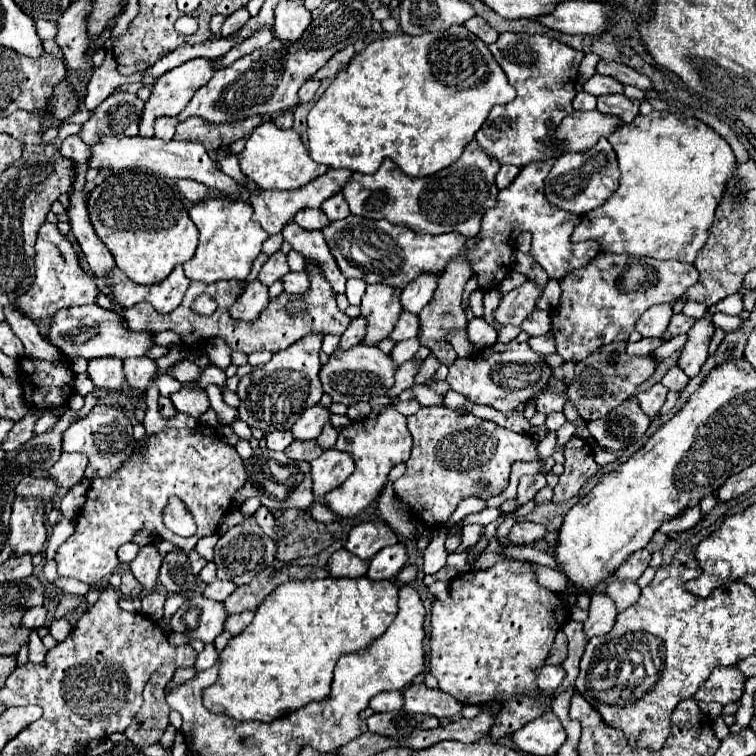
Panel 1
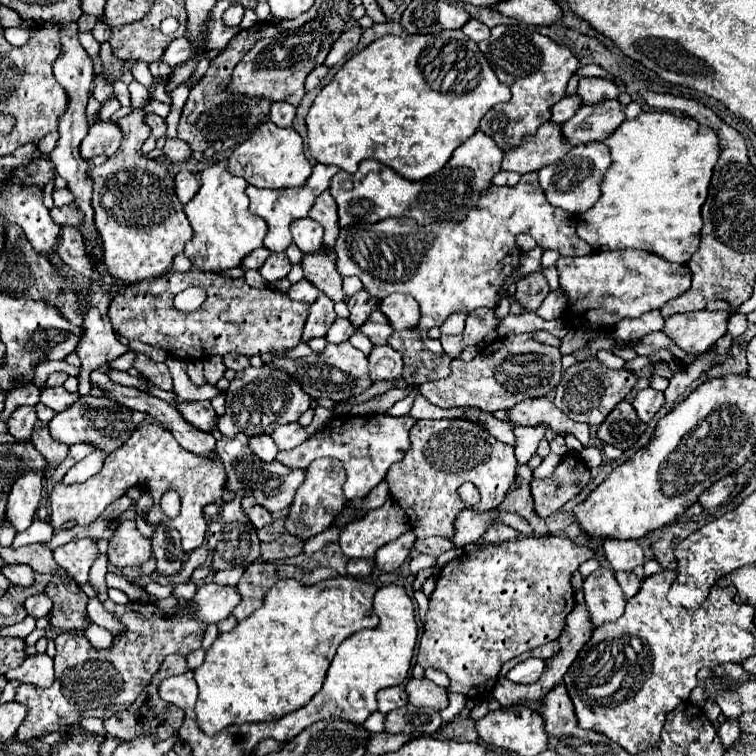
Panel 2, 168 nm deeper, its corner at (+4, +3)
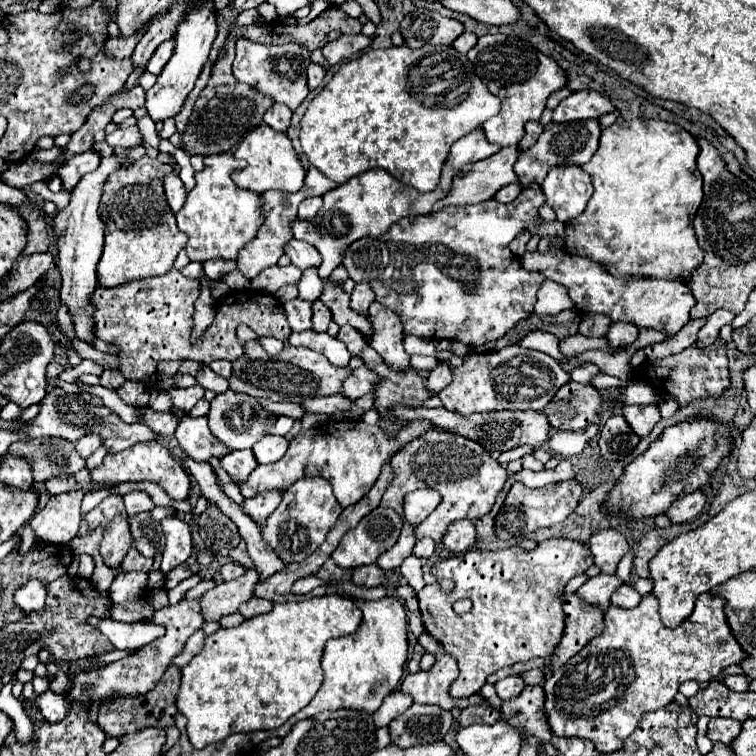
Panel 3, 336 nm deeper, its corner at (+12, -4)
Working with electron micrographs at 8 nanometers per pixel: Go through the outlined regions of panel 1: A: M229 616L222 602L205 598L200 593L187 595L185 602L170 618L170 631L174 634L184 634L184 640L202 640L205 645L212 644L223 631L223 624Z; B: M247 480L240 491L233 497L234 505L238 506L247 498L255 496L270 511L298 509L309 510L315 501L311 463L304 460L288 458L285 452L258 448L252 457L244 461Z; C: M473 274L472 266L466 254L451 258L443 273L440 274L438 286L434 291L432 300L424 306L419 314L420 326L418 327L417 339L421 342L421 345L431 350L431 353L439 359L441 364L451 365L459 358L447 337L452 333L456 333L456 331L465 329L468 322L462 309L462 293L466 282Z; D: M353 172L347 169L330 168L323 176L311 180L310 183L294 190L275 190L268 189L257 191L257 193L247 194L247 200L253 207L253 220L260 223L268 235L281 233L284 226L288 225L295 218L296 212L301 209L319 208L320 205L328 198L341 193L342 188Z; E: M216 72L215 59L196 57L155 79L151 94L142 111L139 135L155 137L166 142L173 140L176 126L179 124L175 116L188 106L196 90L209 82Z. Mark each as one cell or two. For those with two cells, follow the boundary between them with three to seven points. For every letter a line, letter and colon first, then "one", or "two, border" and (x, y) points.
A: one
B: one
C: one
D: one
E: two, border (174, 117), (172, 115), (161, 115), (152, 124), (154, 136)

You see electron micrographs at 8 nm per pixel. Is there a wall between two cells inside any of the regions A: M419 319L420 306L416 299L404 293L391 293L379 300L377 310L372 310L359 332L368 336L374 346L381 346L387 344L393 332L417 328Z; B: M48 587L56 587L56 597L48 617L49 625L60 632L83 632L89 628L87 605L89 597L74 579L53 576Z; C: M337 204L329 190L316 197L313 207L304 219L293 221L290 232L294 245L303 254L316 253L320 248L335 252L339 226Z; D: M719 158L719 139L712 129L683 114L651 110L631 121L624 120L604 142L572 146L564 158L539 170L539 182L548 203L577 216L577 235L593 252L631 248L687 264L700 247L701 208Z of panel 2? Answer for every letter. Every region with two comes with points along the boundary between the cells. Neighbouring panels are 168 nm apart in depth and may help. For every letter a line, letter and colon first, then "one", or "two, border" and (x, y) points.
A: two, border (377, 310), (384, 315), (395, 331)
B: one
C: two, border (306, 216), (313, 219), (323, 228), (323, 247)
D: two, border (603, 142), (608, 149), (610, 162), (599, 183), (599, 197), (589, 208), (577, 216)

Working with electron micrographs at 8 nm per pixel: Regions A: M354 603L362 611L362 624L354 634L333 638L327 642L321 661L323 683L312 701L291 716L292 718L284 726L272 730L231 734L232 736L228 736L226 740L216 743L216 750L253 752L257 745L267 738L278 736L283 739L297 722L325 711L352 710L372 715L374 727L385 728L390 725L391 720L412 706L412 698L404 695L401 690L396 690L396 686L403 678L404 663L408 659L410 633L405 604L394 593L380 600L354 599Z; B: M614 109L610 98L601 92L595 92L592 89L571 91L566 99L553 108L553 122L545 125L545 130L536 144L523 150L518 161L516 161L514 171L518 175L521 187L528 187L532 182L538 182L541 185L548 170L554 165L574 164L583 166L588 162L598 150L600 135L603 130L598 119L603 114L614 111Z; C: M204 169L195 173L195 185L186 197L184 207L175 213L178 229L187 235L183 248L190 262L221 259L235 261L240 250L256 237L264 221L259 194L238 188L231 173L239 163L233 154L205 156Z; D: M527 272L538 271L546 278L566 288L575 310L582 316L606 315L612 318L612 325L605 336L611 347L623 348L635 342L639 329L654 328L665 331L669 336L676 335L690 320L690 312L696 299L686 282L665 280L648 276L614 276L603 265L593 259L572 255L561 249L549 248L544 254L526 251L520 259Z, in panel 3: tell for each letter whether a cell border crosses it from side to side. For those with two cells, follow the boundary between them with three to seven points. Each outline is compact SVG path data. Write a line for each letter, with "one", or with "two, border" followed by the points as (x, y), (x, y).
A: two, border (395, 690), (381, 702), (373, 715)
B: two, border (597, 119), (589, 118), (552, 122)
C: one
D: two, border (612, 321), (629, 321), (638, 329)

